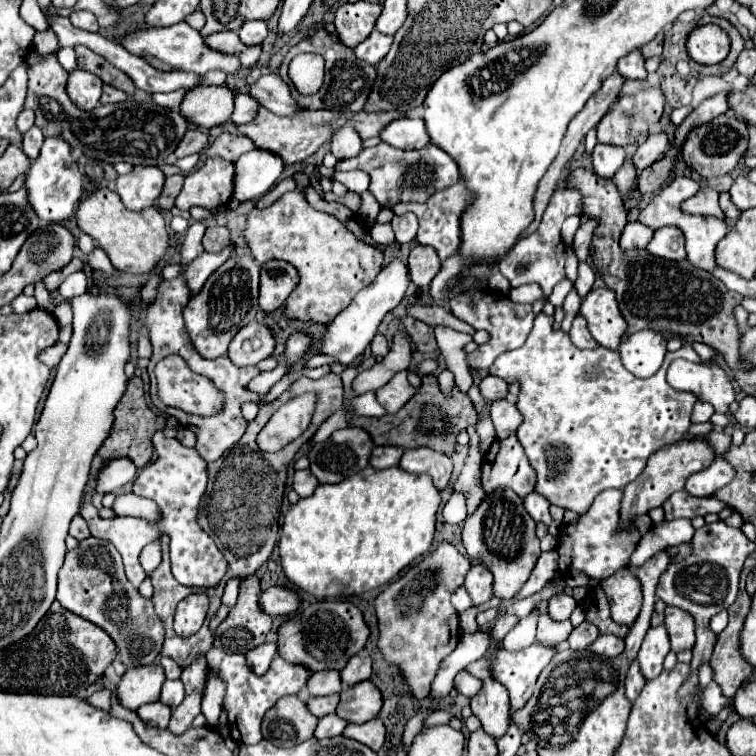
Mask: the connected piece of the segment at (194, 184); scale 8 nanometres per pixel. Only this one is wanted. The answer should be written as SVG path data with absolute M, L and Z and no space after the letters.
M207 157L205 163L185 177L181 193L177 195L177 207L187 211L195 205L205 209L217 209L231 199L233 193L233 163L219 157Z

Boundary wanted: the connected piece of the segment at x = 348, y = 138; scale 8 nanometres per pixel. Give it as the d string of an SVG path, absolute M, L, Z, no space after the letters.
M345 125L345 127L339 127L333 131L331 135L331 153L337 157L337 159L351 159L355 155L359 155L359 151L363 149L363 141L359 137L359 133Z

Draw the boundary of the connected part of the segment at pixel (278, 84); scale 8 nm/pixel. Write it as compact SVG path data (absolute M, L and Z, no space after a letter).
M267 73L255 83L245 85L245 89L259 105L267 107L275 115L295 115L301 111L301 107L295 105L295 99L291 97L289 85L283 83L277 73Z

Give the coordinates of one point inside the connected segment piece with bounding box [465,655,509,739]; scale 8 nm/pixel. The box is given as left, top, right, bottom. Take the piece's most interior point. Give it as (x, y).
(491, 705)

